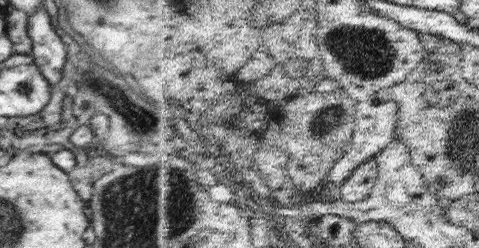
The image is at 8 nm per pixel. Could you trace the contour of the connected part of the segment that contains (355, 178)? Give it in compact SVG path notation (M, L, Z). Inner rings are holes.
M374 156L365 164L362 164L353 173L353 176L342 186L342 198L345 201L357 202L358 200L367 200L375 184L378 183L380 173L379 161Z

